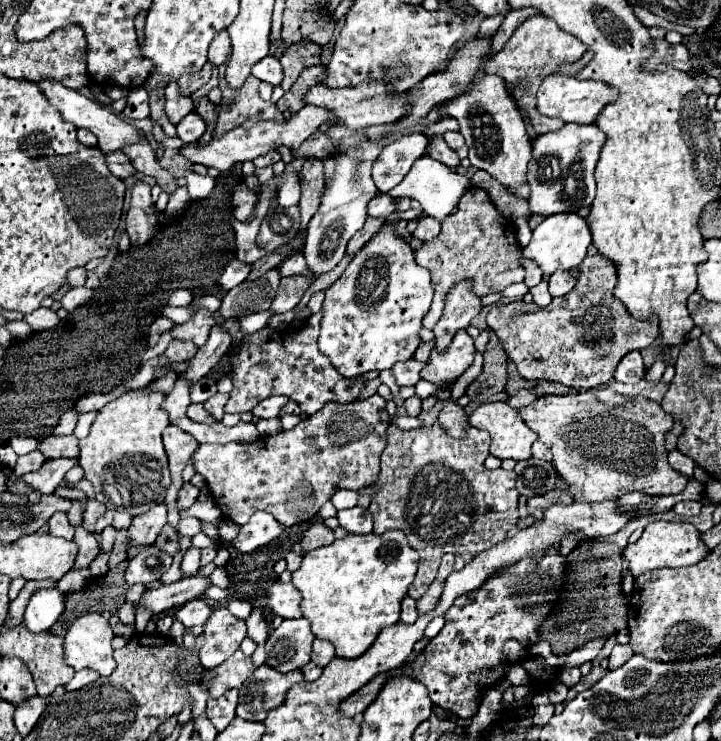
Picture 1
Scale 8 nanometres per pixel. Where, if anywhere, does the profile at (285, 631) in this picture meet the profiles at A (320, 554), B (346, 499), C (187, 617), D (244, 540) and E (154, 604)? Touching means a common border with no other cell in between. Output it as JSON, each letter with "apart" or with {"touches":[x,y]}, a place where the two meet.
{"A":{"touches":[309,625]},"B":"apart","C":"apart","D":"apart","E":"apart"}

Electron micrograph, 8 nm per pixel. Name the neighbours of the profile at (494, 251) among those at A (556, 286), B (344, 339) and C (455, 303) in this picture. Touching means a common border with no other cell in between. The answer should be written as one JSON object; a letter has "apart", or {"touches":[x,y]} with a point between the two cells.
{"A":"apart","B":{"touches":[431,285]},"C":{"touches":[448,293]}}

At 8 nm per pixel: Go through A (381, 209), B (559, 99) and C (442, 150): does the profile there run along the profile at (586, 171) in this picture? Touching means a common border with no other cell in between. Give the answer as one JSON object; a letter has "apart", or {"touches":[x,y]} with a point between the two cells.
{"A":"apart","B":{"touches":[579,123]},"C":"apart"}

